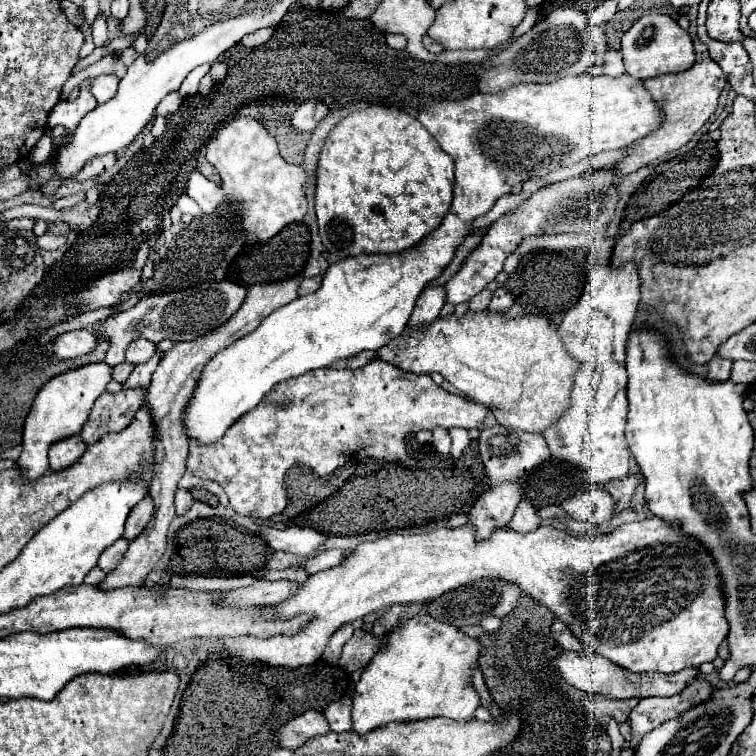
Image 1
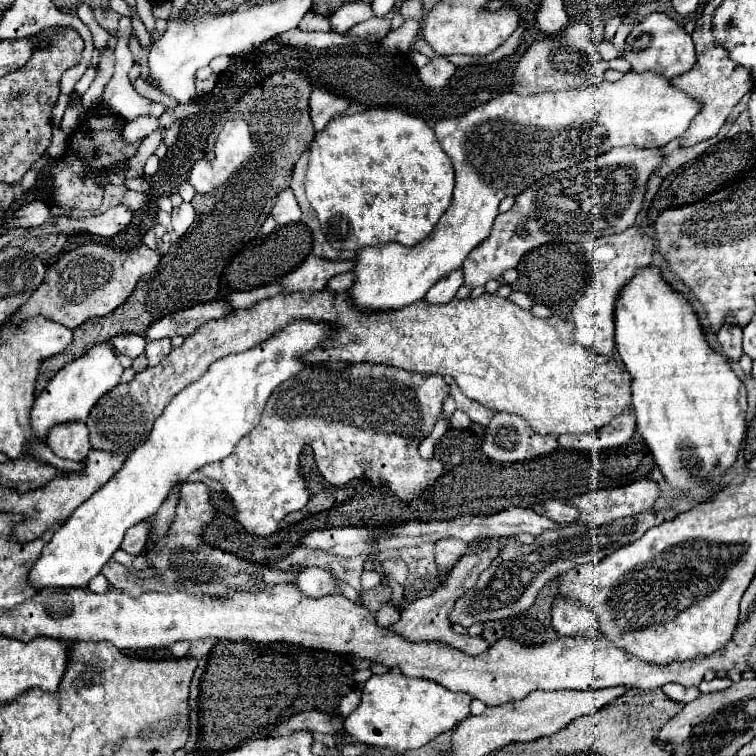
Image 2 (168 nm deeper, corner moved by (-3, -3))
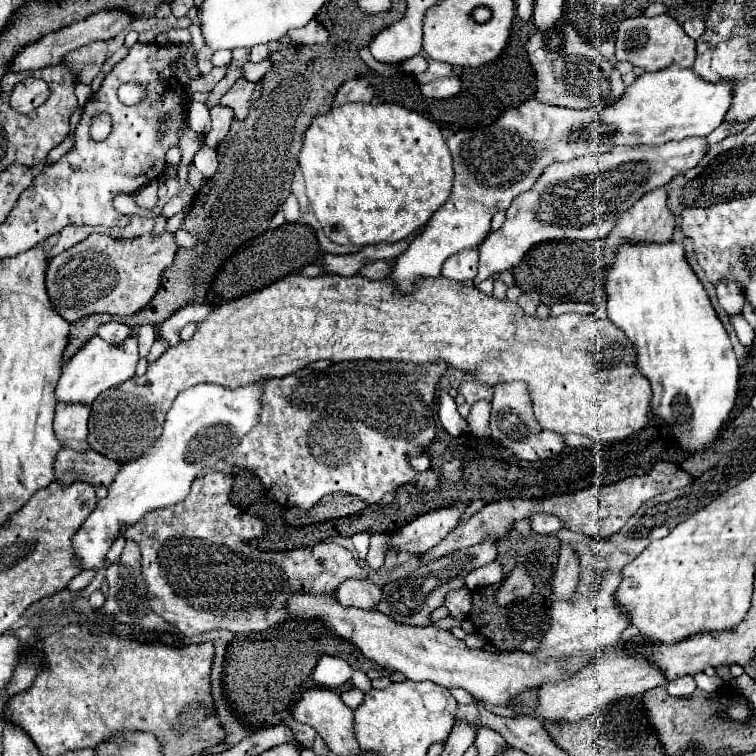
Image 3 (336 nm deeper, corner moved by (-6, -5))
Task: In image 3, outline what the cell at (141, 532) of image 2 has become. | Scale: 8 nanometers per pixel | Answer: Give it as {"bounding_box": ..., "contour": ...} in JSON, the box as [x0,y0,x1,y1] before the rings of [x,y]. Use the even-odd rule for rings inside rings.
{"bounding_box":[100,541,176,631],"contour":[[[126,541],[122,555],[108,565],[106,581],[108,581],[108,595],[106,595],[106,603],[100,607],[104,609],[104,613],[112,613],[112,617],[120,617],[124,625],[136,625],[136,629],[166,631],[170,627],[170,631],[176,631],[162,617],[152,613],[152,609],[148,609],[148,585],[144,585],[142,571],[140,571],[140,547],[134,541]]]}

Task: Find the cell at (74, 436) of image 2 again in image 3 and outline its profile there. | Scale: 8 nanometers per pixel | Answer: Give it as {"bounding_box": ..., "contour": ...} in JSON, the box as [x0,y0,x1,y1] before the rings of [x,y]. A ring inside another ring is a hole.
{"bounding_box":[54,405,90,451],"contour":[[[56,405],[54,431],[64,447],[76,451],[88,449],[88,417],[90,405]]]}

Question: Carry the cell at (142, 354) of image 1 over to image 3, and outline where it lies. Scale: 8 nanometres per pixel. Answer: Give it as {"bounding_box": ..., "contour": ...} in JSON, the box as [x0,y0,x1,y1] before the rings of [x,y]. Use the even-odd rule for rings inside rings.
{"bounding_box":[98,321,132,345],"contour":[[[110,321],[110,323],[98,327],[98,337],[102,337],[108,343],[114,343],[114,345],[128,339],[130,333],[132,333],[132,329],[128,325],[124,325],[124,323],[118,323],[118,321]]]}

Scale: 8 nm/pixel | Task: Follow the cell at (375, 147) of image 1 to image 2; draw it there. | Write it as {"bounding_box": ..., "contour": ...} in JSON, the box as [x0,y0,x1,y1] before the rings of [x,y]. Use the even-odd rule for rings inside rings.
{"bounding_box":[305,109,453,251],"contour":[[[367,109],[363,113],[355,113],[355,115],[345,115],[345,117],[335,117],[329,121],[329,125],[319,131],[311,143],[311,155],[309,155],[309,169],[307,169],[307,177],[305,177],[305,191],[307,191],[307,199],[311,203],[311,207],[315,209],[319,223],[321,223],[321,231],[325,235],[325,239],[339,251],[343,249],[351,249],[357,251],[361,247],[375,247],[387,241],[395,241],[401,245],[417,245],[419,241],[423,241],[433,225],[441,219],[441,215],[449,209],[451,205],[451,195],[453,195],[453,165],[451,159],[447,157],[447,153],[441,149],[439,141],[435,139],[433,129],[419,117],[415,115],[407,115],[403,111],[395,111],[395,109]]]}

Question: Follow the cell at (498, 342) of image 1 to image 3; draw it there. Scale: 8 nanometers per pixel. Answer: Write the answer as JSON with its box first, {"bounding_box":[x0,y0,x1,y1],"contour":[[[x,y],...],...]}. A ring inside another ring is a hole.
{"bounding_box":[88,275,652,463],"contour":[[[286,275],[284,279],[278,279],[276,283],[250,293],[246,297],[234,299],[234,301],[226,301],[222,305],[218,305],[208,317],[206,321],[198,323],[196,333],[192,335],[190,341],[180,341],[176,347],[170,347],[162,357],[158,357],[154,363],[148,365],[148,371],[142,377],[132,377],[108,391],[104,391],[100,397],[96,397],[96,401],[92,403],[92,413],[90,413],[90,433],[88,433],[88,443],[90,449],[106,455],[112,461],[118,463],[128,463],[134,461],[136,457],[144,455],[160,437],[162,433],[162,423],[166,419],[166,413],[172,405],[172,401],[188,387],[200,385],[200,383],[214,383],[214,385],[222,385],[226,389],[236,389],[236,385],[250,385],[252,381],[260,381],[260,379],[272,379],[272,377],[284,377],[290,375],[302,367],[306,367],[312,361],[320,361],[320,359],[330,359],[330,361],[354,361],[354,359],[372,359],[372,361],[408,361],[408,363],[436,363],[436,361],[444,361],[452,367],[462,369],[464,373],[474,373],[478,381],[482,381],[484,385],[496,385],[496,383],[504,383],[504,381],[526,381],[528,389],[530,389],[530,397],[534,403],[534,415],[540,421],[540,425],[548,431],[556,431],[560,435],[566,433],[576,433],[576,435],[586,435],[592,437],[596,441],[604,441],[604,443],[612,443],[612,441],[620,441],[626,439],[630,435],[634,435],[636,431],[644,429],[650,421],[650,399],[652,399],[652,387],[650,381],[636,369],[634,359],[636,359],[636,351],[632,349],[632,343],[628,341],[628,337],[624,337],[624,331],[620,331],[616,325],[612,325],[612,321],[608,319],[600,319],[598,315],[580,315],[580,313],[566,313],[566,315],[558,315],[558,317],[548,317],[548,319],[538,319],[538,317],[530,317],[526,315],[516,303],[508,301],[508,299],[494,299],[484,295],[480,289],[476,287],[464,287],[462,283],[456,285],[456,281],[448,281],[446,277],[420,277],[420,281],[416,281],[416,291],[412,293],[400,293],[396,289],[396,285],[392,285],[392,281],[386,279],[378,279],[372,281],[368,277],[362,275],[352,275],[352,277],[340,277],[340,275],[318,275],[318,277],[304,277],[304,275]]]}

